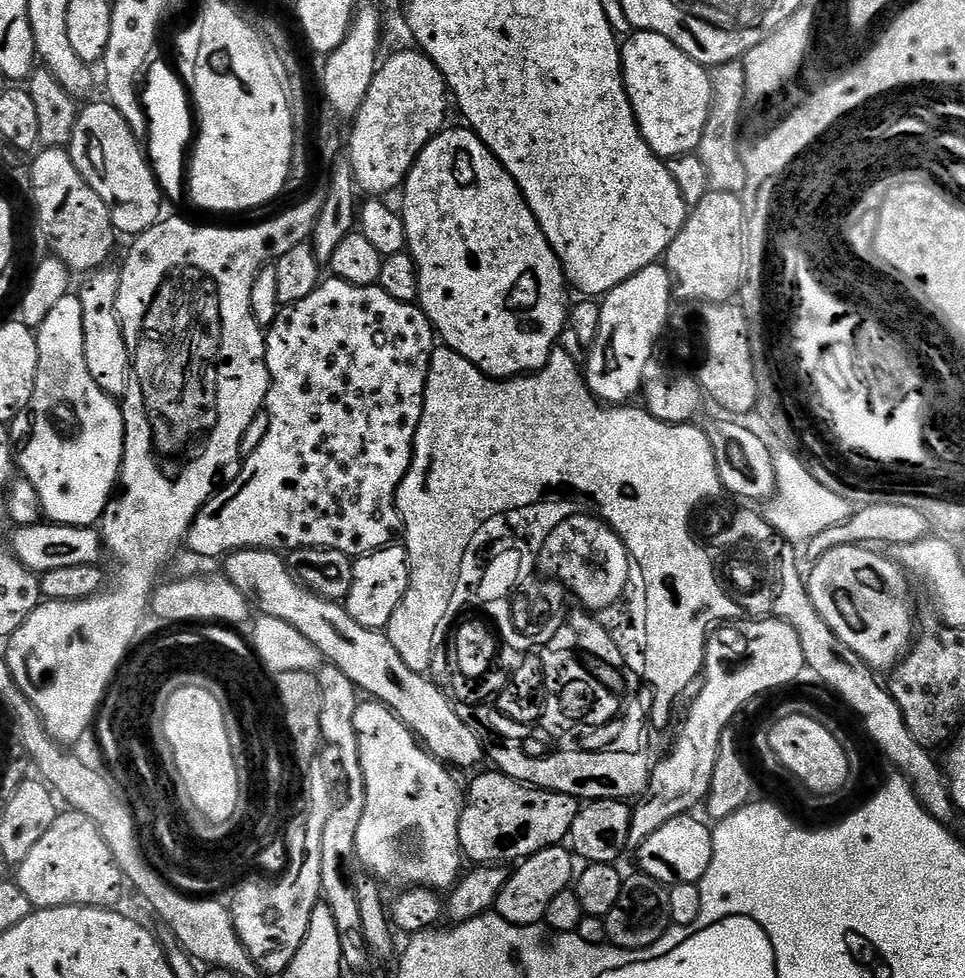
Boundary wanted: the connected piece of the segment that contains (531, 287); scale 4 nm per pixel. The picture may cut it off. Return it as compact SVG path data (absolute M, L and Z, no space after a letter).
M467 126L450 128L441 130L433 136L432 141L424 147L422 154L414 162L414 166L408 172L408 179L402 185L402 193L404 192L402 215L408 239L407 251L416 264L418 282L420 283L419 307L423 308L425 314L428 315L428 321L436 329L437 337L447 347L462 354L462 358L466 358L471 364L478 366L478 370L482 370L487 376L515 378L521 374L538 372L548 361L548 355L552 353L553 348L557 347L560 335L564 333L570 320L570 299L568 300L570 288L564 278L564 268L561 266L559 258L554 254L546 234L542 234L522 190L502 166L502 162L498 162L496 155L476 137L476 133L471 128Z

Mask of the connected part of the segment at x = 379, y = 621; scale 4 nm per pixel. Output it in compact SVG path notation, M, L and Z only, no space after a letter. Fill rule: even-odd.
M403 546L380 548L376 552L368 552L365 556L355 557L352 569L354 582L350 586L350 594L346 607L350 618L358 622L358 626L373 630L387 629L390 617L402 602L410 582L408 549Z

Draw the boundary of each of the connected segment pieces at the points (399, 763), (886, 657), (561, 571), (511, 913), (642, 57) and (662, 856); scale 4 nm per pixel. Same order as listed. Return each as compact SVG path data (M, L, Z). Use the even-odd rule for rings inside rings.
M371 698L365 699L358 706L354 714L354 730L358 730L358 754L362 762L362 778L364 779L364 789L366 790L366 810L362 810L362 822L358 822L358 838L356 839L356 860L364 863L363 866L376 880L388 884L404 884L400 886L411 886L414 888L430 888L433 890L451 890L455 888L458 877L461 875L460 860L462 853L460 850L460 819L466 799L462 788L456 785L456 780L451 776L445 765L441 764L419 739L412 733L397 716L386 707Z
M847 544L841 548L835 548L830 550L830 554L826 554L821 560L815 561L814 567L816 568L811 573L807 573L806 579L808 581L808 593L810 598L814 602L814 606L818 606L818 614L822 614L822 618L826 618L826 626L830 626L832 633L838 637L846 646L850 646L850 650L854 654L858 654L863 663L867 664L869 668L873 670L891 670L900 663L908 654L908 649L912 647L914 643L914 632L912 636L912 600L908 597L908 580L906 572L899 564L894 563L892 560L888 560L884 554L879 551L873 550L868 546L857 546L854 544Z
M580 515L576 520L564 524L548 542L546 572L557 571L558 576L574 586L574 590L588 604L599 607L608 604L620 594L627 572L632 570L627 556L625 544L613 529L593 515ZM590 598L600 598L600 601L591 601ZM602 598L608 598L608 601L602 601Z
M564 846L544 848L541 852L535 852L517 867L520 868L517 872L513 871L509 875L508 881L496 895L495 915L506 918L506 922L511 924L539 925L552 899L569 891L574 880L572 860L574 861L573 853Z
M639 30L623 41L620 61L634 118L650 150L661 158L693 155L699 149L706 120L710 118L712 78L709 69L678 50L670 38Z
M689 814L674 818L666 822L666 826L660 827L655 834L650 834L646 842L642 842L638 856L640 856L639 871L643 875L654 878L665 886L700 883L706 870L710 870L712 828L703 819L695 820L694 817L695 815Z

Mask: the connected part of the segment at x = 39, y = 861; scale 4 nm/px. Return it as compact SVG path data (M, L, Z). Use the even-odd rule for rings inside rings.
M64 810L57 815L54 826L42 834L41 840L26 854L26 858L15 869L15 883L19 884L22 894L30 898L33 909L41 908L112 908L120 900L122 877L120 868L106 846L106 838L98 834L98 826L86 814Z

